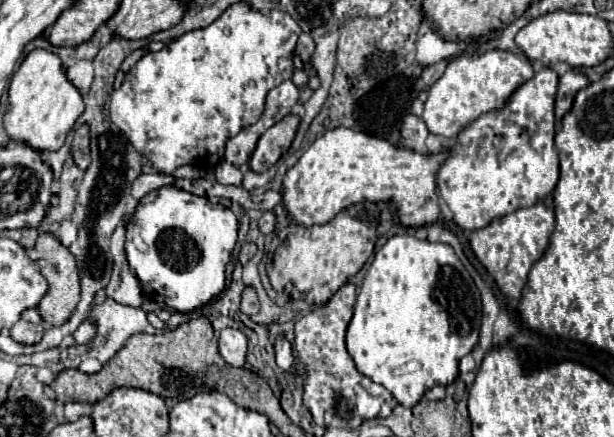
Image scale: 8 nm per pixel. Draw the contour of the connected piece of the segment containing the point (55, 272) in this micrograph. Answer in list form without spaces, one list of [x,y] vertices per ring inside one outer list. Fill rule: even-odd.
[[[42,233],[36,241],[36,247],[38,251],[38,259],[36,259],[36,265],[40,269],[40,273],[46,277],[48,281],[48,291],[46,295],[42,297],[42,301],[38,303],[38,311],[42,315],[42,319],[50,325],[56,325],[60,327],[62,323],[66,323],[70,319],[70,315],[74,313],[74,307],[78,303],[78,297],[80,297],[80,275],[78,275],[78,267],[76,267],[76,261],[74,261],[74,255],[68,251],[68,247],[64,247],[54,235],[50,233]]]

